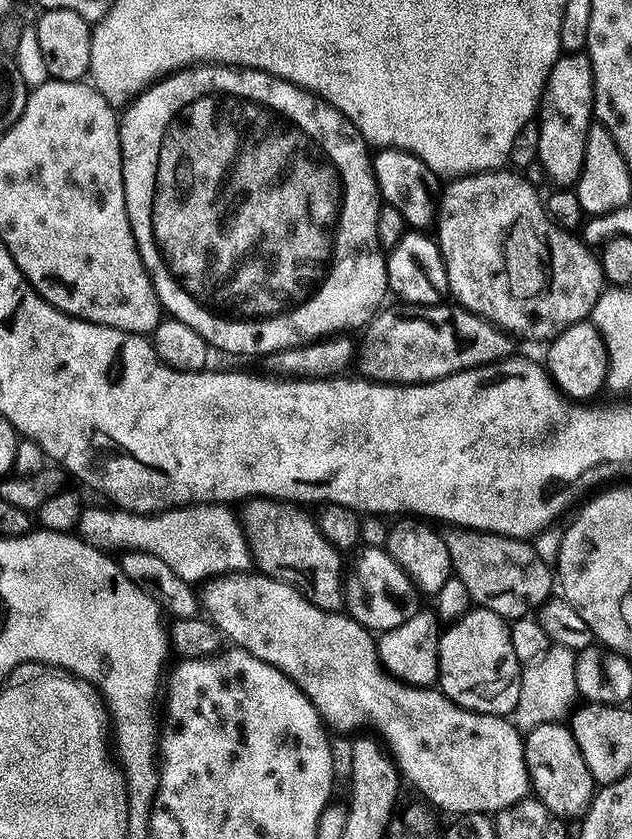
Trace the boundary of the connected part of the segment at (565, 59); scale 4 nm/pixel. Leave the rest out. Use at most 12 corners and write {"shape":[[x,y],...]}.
{"shape":[[587,51],[554,62],[538,110],[538,164],[575,185],[594,120]]}

